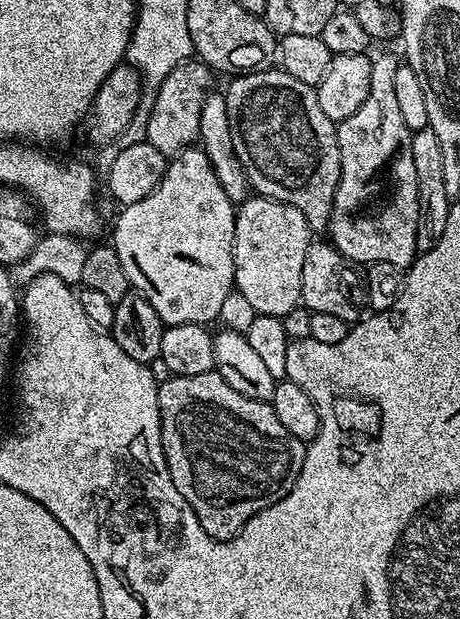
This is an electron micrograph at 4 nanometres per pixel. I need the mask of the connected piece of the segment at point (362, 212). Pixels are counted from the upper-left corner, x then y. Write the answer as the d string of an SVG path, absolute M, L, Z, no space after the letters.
M391 53L377 56L371 63L369 95L365 103L349 115L349 119L338 122L335 134L337 147L341 151L341 179L333 199L333 211L327 224L329 240L341 255L352 263L360 261L363 267L373 263L393 263L406 267L417 256L417 171L413 164L412 130L405 127L405 118L401 115L395 94L393 75L397 75L400 58Z

